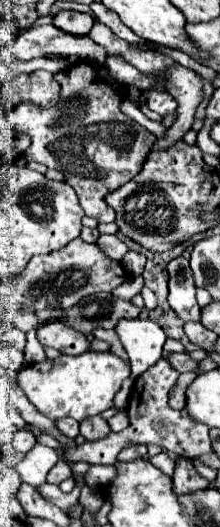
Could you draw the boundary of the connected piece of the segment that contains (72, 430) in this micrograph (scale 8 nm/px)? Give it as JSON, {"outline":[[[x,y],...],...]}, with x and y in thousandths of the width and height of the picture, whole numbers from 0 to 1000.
{"outline":[[[282,795],[282,799],[255,799],[255,810],[264,810],[264,818],[273,818],[291,829],[345,833],[345,825],[355,825],[355,799]]]}

